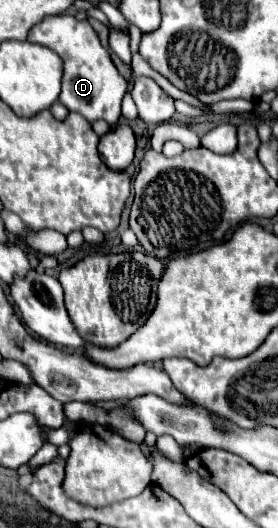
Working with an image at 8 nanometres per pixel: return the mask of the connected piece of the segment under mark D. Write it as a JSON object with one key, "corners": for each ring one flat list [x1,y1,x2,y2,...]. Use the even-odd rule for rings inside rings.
{"corners":[[46,16,32,32,28,34,28,42,46,46,54,50,64,62,62,76,62,94,60,102,70,110,82,114,88,122,106,120,114,126,120,118,120,102,126,94,126,78,120,76,116,66,110,60,108,50,100,44,96,32,88,24,88,20,76,20,74,16]]}

